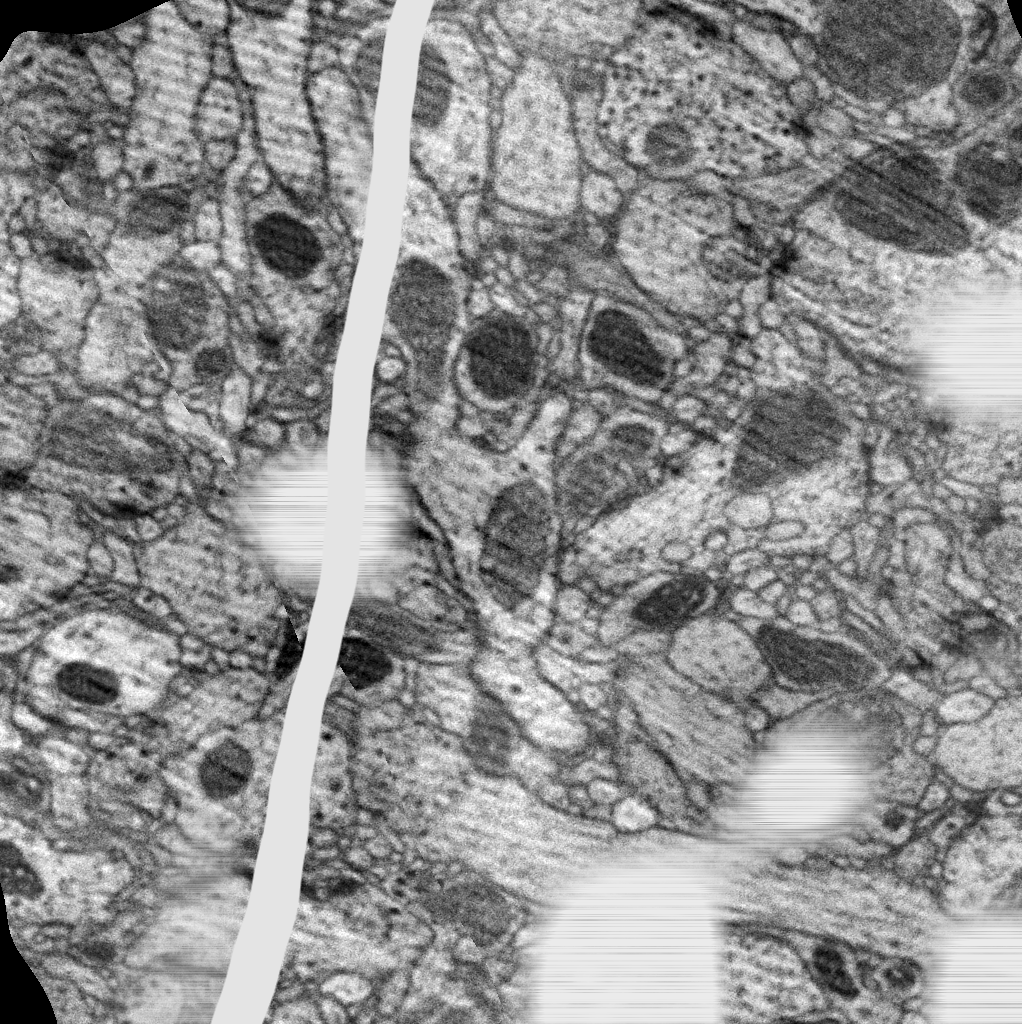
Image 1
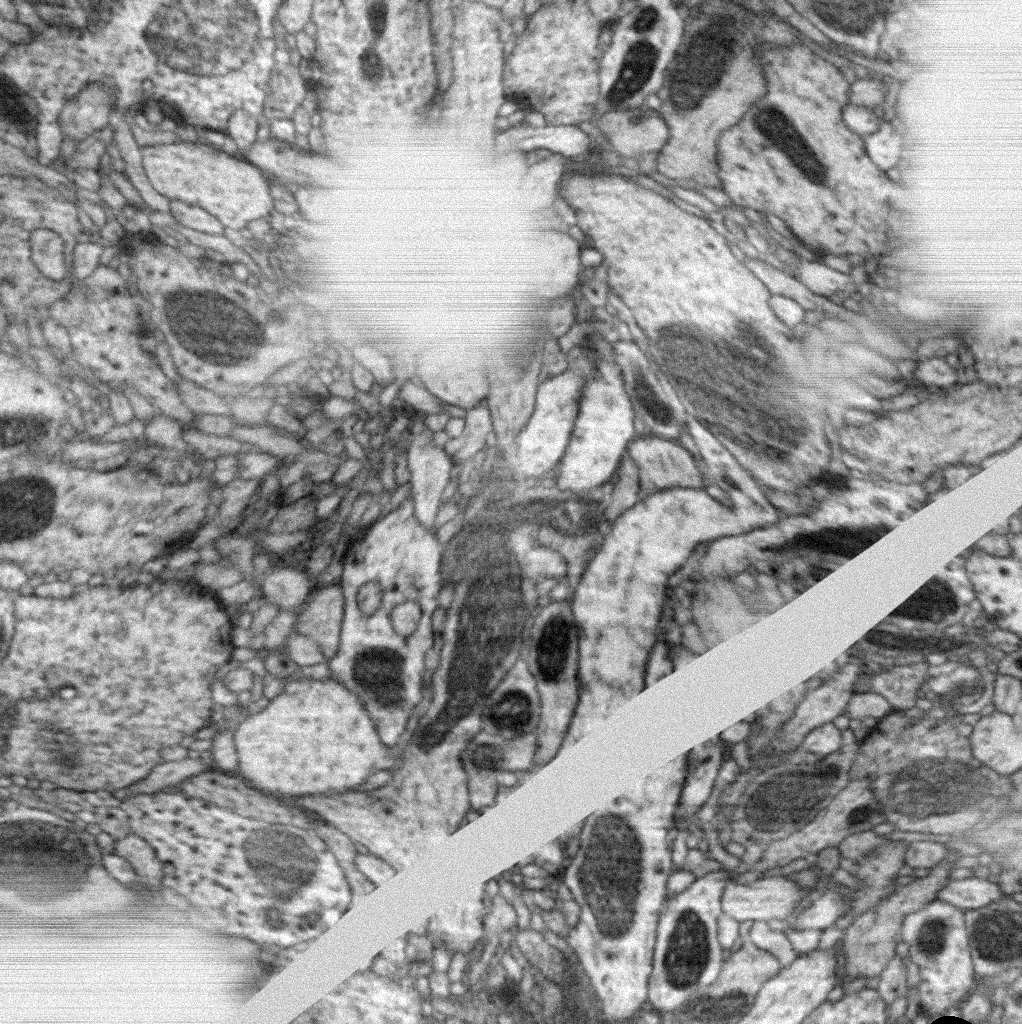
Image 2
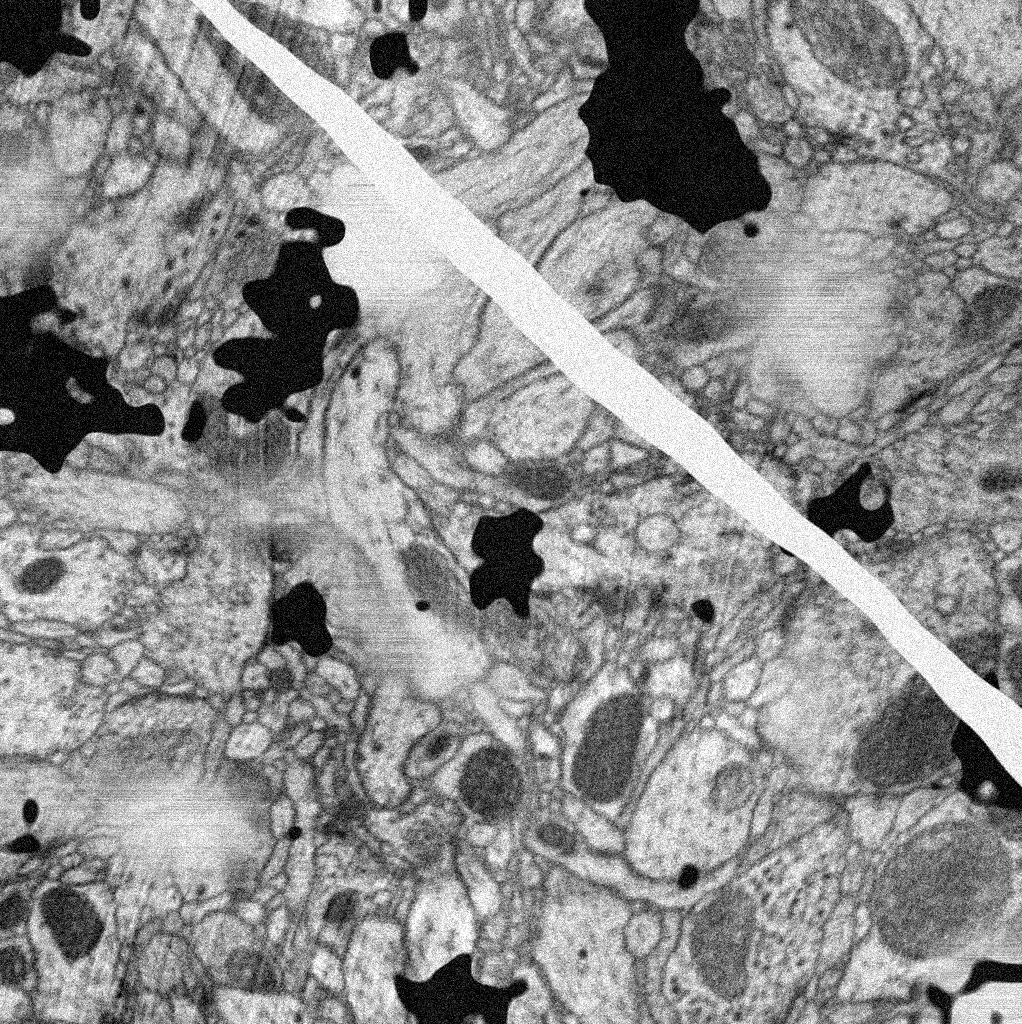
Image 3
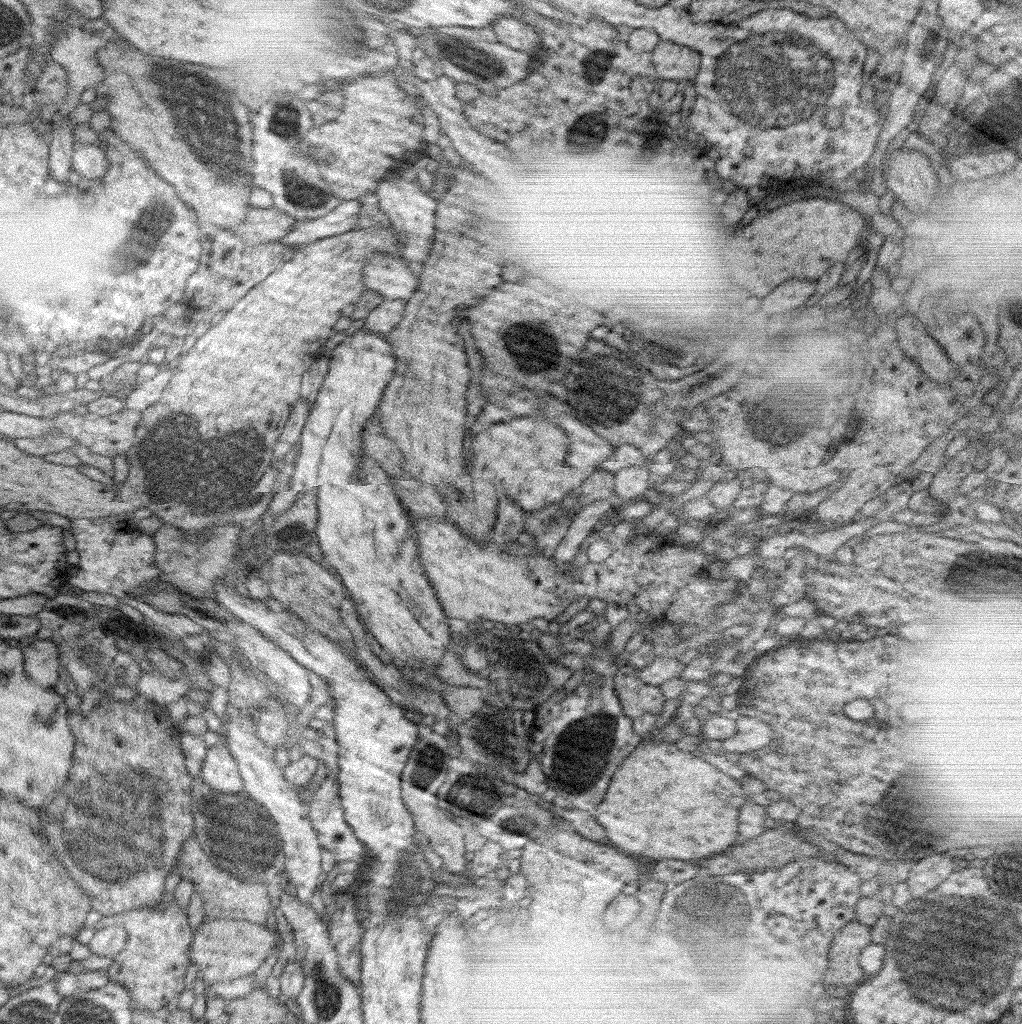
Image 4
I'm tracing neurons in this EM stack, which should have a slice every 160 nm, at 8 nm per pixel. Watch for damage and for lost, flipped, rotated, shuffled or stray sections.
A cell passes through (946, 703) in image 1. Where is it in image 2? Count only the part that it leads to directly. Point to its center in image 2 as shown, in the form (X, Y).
(197, 219)

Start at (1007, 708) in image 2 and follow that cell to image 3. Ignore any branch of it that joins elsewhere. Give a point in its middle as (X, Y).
(99, 671)

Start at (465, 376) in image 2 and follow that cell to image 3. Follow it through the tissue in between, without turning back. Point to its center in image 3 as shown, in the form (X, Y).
(542, 422)

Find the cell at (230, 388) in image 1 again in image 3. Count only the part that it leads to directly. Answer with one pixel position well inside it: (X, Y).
(283, 816)

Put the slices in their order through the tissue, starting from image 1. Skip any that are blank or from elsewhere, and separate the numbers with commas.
1, 3, 4, 2

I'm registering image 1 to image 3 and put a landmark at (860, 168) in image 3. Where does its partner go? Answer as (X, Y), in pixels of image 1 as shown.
(997, 784)

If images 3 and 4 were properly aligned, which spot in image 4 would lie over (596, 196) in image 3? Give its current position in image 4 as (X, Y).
(519, 280)

